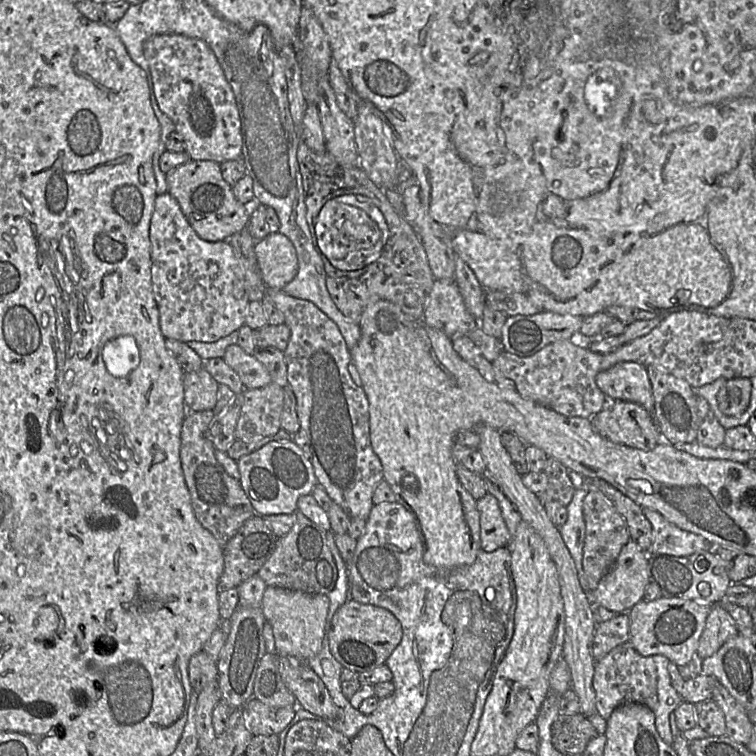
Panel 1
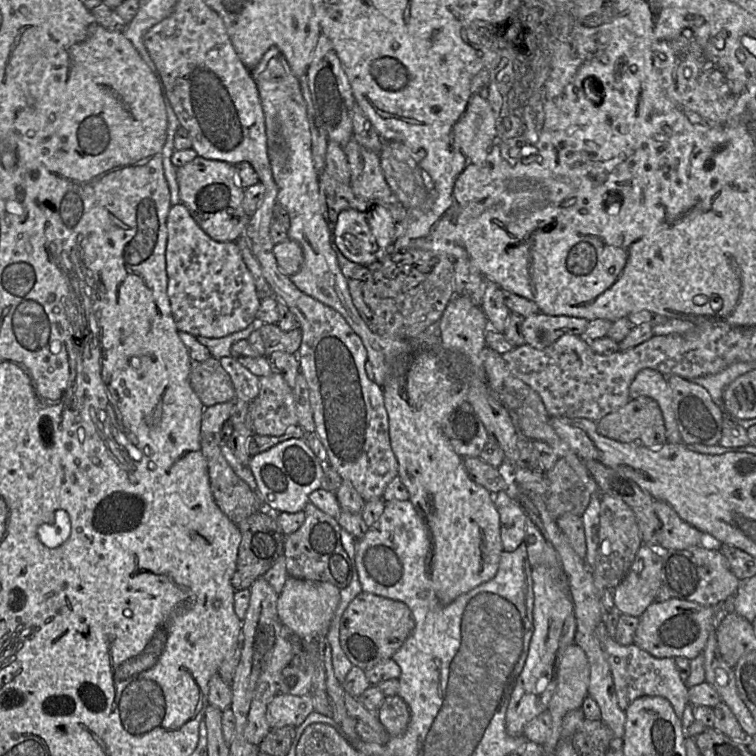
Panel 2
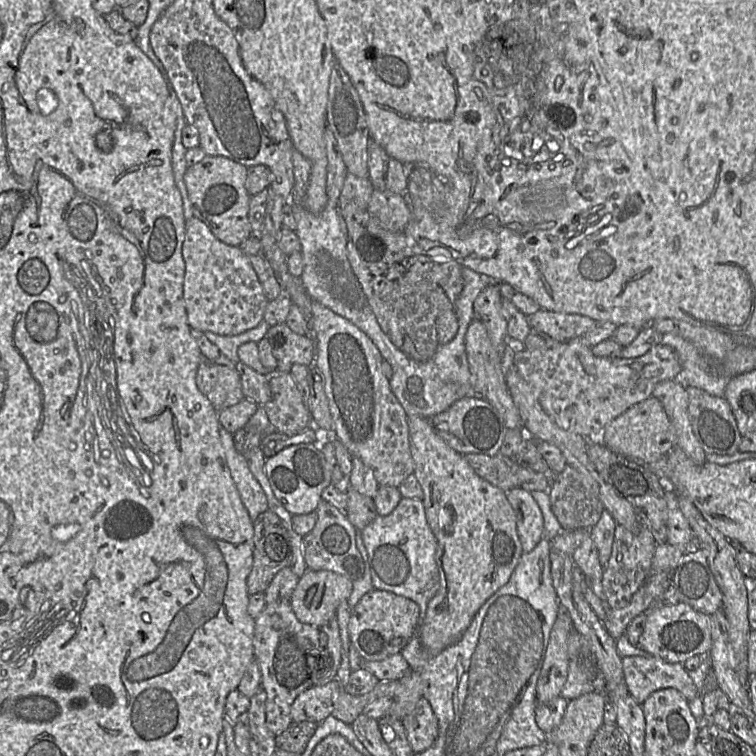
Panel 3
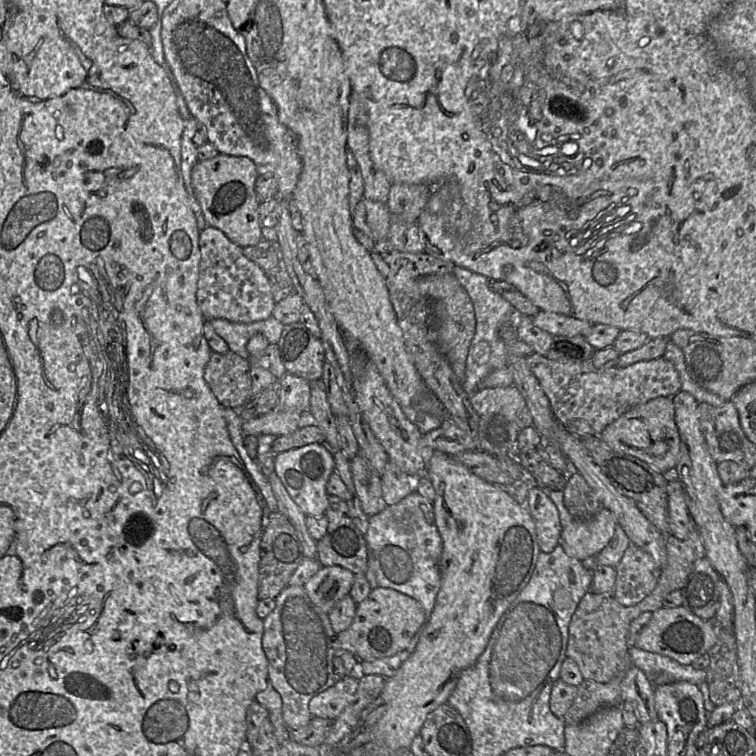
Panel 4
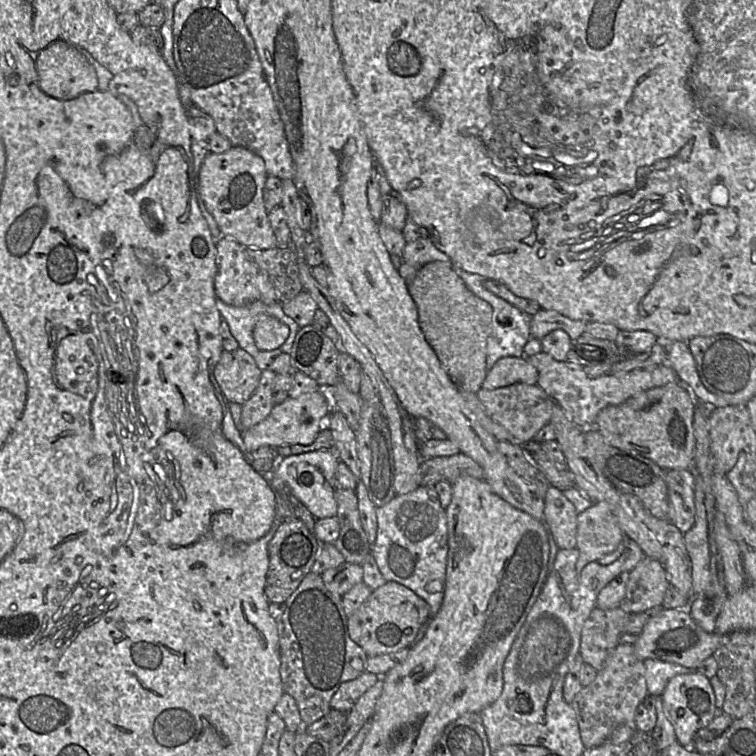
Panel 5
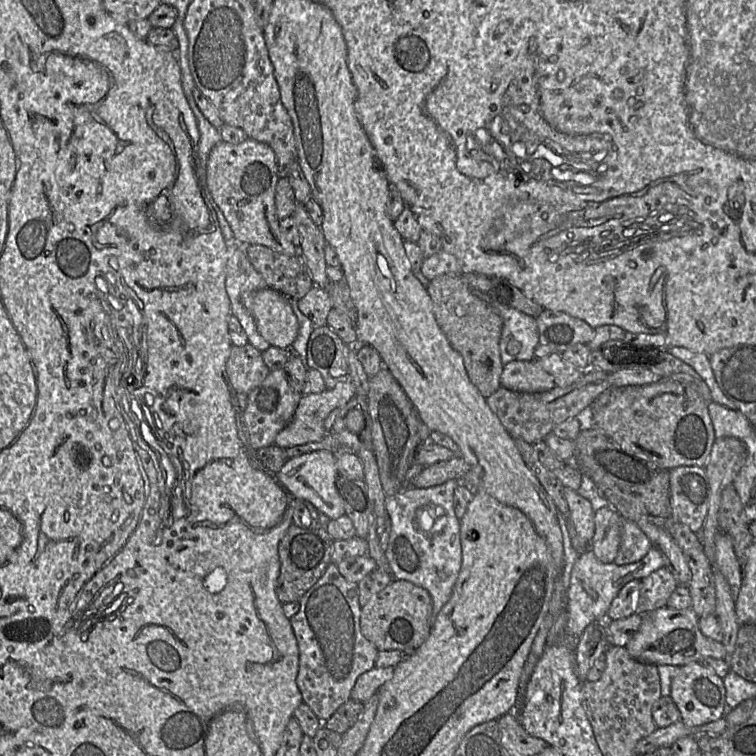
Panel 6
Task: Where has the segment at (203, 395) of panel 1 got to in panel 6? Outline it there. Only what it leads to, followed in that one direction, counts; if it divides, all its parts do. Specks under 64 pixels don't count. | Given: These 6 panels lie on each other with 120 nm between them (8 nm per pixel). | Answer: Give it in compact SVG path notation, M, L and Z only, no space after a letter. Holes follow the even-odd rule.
M247 343L231 345L226 361L226 379L234 394L249 394L270 373L262 358L262 352Z

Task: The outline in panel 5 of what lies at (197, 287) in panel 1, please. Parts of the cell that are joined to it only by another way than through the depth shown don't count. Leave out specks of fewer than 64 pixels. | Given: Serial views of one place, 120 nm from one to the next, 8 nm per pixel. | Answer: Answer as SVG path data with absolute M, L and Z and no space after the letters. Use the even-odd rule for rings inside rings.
M221 236L216 240L216 275L214 278L214 291L217 300L233 306L241 306L254 301L265 304L278 302L277 293L267 276L257 265L248 259L244 247L234 239Z

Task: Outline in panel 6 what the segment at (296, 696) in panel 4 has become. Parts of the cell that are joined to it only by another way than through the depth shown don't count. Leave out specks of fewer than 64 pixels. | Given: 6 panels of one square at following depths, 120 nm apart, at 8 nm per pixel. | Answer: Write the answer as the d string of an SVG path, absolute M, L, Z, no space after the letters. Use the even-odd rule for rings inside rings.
M329 564L299 604L299 611L289 619L299 649L296 683L303 703L324 722L350 699L357 678L375 667L379 651L361 633L358 584L348 582L340 574L337 564Z

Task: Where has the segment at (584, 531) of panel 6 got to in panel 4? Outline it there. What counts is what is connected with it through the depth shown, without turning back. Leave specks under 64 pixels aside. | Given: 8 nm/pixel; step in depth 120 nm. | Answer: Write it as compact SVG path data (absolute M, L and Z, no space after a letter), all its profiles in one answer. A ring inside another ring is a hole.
M539 486L529 490L524 506L534 520L541 552L553 551L560 544L562 531L557 507Z

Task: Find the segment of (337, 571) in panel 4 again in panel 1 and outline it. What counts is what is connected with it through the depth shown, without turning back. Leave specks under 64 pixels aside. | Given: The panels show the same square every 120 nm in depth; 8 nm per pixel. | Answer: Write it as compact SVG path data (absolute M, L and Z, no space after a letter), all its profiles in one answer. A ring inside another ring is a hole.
M267 587L261 602L266 623L271 626L275 653L279 657L306 661L316 657L326 635L329 598L325 594L308 594L278 587Z

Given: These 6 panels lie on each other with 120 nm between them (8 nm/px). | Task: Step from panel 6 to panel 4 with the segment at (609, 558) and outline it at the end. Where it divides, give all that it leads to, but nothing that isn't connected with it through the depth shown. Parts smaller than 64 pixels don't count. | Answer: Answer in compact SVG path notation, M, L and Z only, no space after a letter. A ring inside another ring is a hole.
M605 508L589 519L572 517L567 526L562 526L560 545L568 556L582 561L605 548L617 526L614 515Z

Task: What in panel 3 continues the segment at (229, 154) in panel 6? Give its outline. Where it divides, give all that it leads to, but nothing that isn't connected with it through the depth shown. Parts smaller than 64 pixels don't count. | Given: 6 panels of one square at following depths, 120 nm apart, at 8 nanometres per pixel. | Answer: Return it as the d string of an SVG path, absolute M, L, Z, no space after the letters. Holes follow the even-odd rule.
M210 155L189 166L184 175L193 216L201 219L218 240L230 246L241 245L252 233L246 179L246 166L223 156Z

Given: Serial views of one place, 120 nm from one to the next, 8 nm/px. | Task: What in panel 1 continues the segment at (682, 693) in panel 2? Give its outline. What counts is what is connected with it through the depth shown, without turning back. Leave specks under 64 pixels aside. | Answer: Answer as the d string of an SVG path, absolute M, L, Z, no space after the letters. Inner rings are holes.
M630 641L613 648L595 663L592 684L596 713L607 720L617 707L625 703L643 704L654 712L656 729L661 738L672 743L674 738L682 735L673 713L683 699L671 683L669 664L670 660L664 655L640 655Z

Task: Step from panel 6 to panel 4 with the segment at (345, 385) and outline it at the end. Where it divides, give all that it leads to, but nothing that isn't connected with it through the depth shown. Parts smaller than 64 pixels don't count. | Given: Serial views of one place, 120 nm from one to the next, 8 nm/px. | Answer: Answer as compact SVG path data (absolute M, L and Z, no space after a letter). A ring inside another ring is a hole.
M273 409L251 420L243 421L243 438L245 435L262 434L276 437L291 434L303 426L315 424L311 413L297 409Z

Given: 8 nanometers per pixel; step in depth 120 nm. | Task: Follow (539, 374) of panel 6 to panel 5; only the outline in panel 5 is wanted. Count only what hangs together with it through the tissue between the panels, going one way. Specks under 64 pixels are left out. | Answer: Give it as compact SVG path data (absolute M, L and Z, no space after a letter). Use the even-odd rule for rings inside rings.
M524 356L504 357L488 369L482 389L496 389L515 383L535 385L538 370Z

